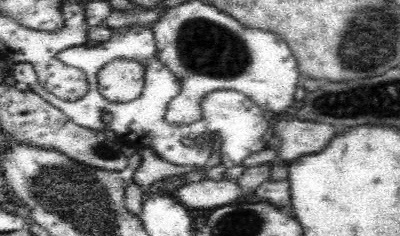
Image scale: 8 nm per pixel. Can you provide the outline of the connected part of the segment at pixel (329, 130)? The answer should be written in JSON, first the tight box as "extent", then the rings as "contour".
{"extent":[273,118,341,161],"contour":[[[296,118],[274,120],[273,130],[281,140],[281,147],[277,151],[278,157],[287,161],[318,154],[320,150],[324,150],[324,146],[330,144],[332,136],[341,132],[332,124]]]}

